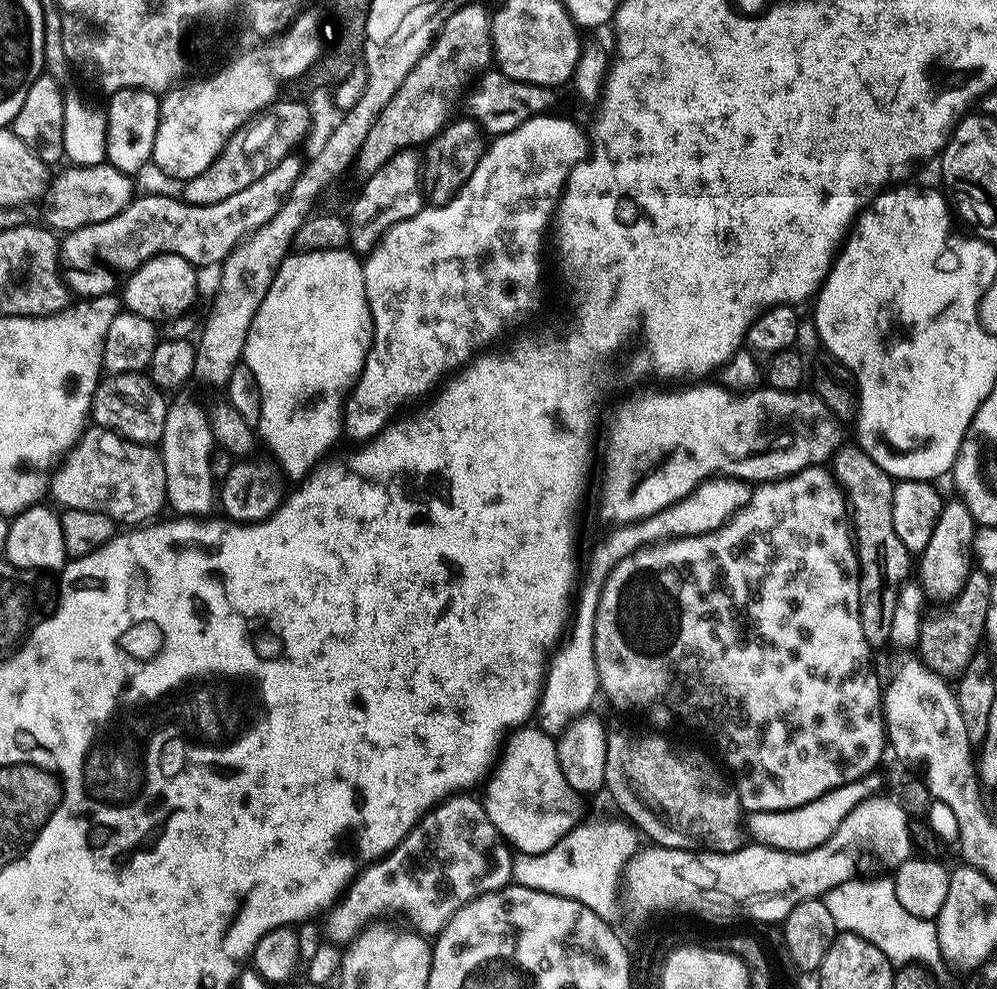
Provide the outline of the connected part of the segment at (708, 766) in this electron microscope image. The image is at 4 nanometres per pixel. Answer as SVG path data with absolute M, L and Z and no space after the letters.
M658 734L654 740L640 740L640 748L636 748L636 740L628 740L628 736L608 736L604 788L620 807L619 815L635 825L644 836L648 835L653 845L661 848L691 848L710 852L733 852L735 848L743 848L746 843L746 813L740 806L740 795L733 781L706 753L696 748L679 748L665 736Z

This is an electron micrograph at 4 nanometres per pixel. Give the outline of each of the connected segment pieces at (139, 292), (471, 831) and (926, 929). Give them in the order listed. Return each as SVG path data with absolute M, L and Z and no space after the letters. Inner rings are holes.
M163 252L160 256L150 258L123 281L123 307L153 322L177 320L180 316L193 311L192 303L196 300L196 272L197 265L186 258L178 258L178 254Z
M453 794L431 808L398 842L392 852L378 861L380 868L380 910L384 914L402 912L412 919L411 927L429 937L435 937L450 922L453 914L482 894L497 892L513 883L513 853L494 823L487 816L483 803L472 794Z
M853 878L831 888L822 897L826 910L830 910L830 918L834 918L840 932L858 934L866 938L893 966L905 964L919 964L933 966L941 963L940 943L936 926L932 920L915 917L902 908L898 898L895 897L895 886L891 879L886 880L860 880Z

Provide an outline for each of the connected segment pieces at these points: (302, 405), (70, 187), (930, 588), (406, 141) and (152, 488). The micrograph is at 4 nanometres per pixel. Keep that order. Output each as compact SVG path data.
M339 248L338 250L318 250L317 252L293 251L285 256L284 261L280 264L280 269L277 270L276 276L272 279L272 284L268 287L266 298L262 298L262 306L258 306L258 310L252 319L252 325L246 338L242 364L253 372L254 381L257 382L258 390L261 392L261 418L258 425L259 439L263 443L264 440L268 443L273 454L280 459L280 464L284 467L285 474L293 476L296 482L303 481L308 473L329 455L329 453L327 454L328 447L336 439L341 439L344 402L350 389L353 387L356 377L364 369L368 351L371 348L372 315L370 314L368 299L366 298L364 265L358 259L357 253L348 248Z
M103 162L92 167L68 166L60 176L60 181L55 181L57 188L56 197L45 214L43 223L60 234L67 234L78 230L87 224L106 222L114 218L134 199L132 192L133 177L129 173L118 170L110 163Z
M959 498L949 499L945 503L942 514L934 526L934 534L930 534L930 542L926 542L926 550L919 553L920 573L918 579L925 597L929 601L953 600L960 593L966 578L974 570L972 543L977 530L977 523L964 501Z
M463 3L444 20L444 25L437 33L436 39L432 41L428 52L418 62L418 66L414 66L414 70L410 70L410 74L406 74L402 86L396 91L394 98L390 98L386 110L382 110L378 114L374 126L370 126L370 134L366 134L366 142L362 142L360 153L354 161L355 171L360 171L361 177L367 178L373 176L378 170L382 170L382 166L386 166L386 162L390 162L390 158L394 158L394 154L419 149L419 144L420 147L427 145L428 141L434 139L445 128L454 116L452 95L463 86L467 76L470 78L469 81L475 82L489 71L490 65L493 63L491 35L492 18L489 9L484 9L480 4L464 5Z
M92 426L51 473L50 496L57 500L55 503L61 509L92 508L95 512L106 513L121 525L140 526L159 517L156 515L160 507L165 507L168 490L164 459L151 444L135 444L109 428Z

